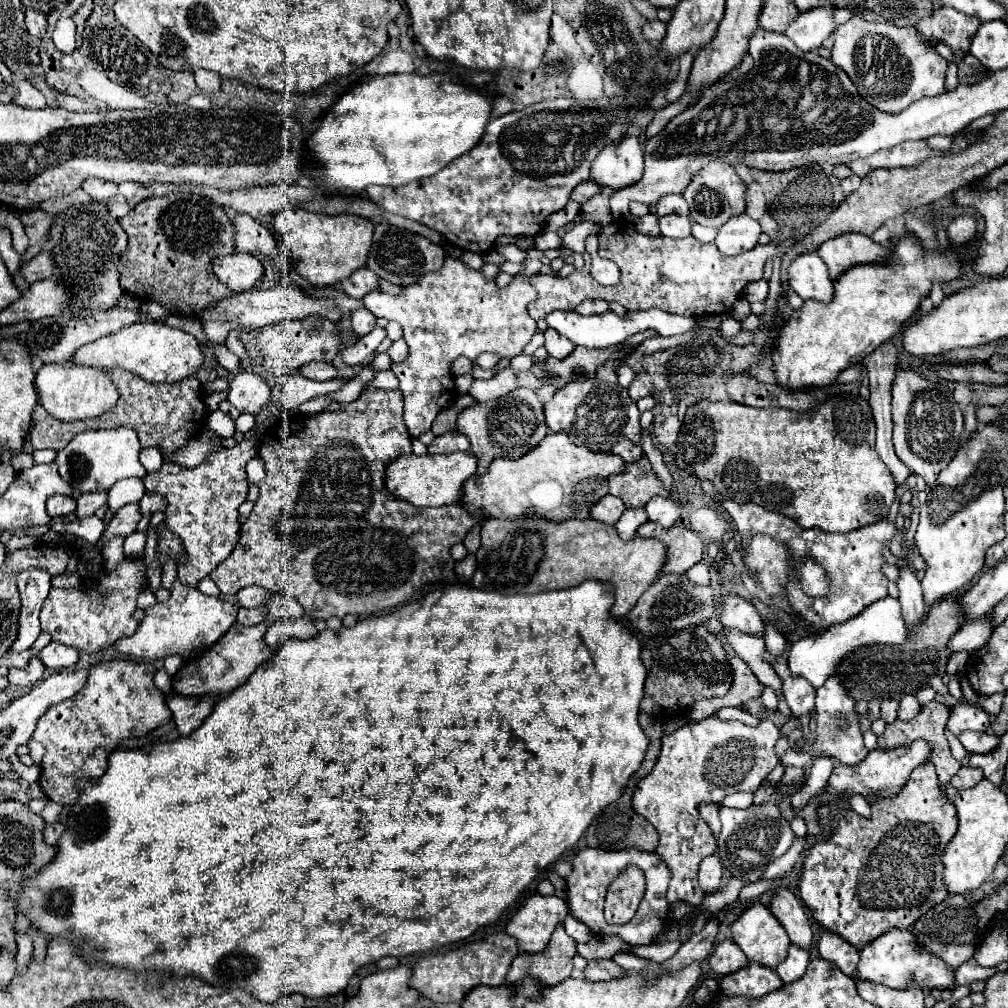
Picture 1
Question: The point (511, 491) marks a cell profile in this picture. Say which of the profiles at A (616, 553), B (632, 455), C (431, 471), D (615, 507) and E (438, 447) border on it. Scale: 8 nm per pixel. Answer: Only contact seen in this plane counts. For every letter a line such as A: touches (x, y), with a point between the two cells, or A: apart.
A: touches (538, 517)
B: touches (619, 456)
C: touches (462, 486)
D: touches (596, 503)
E: apart

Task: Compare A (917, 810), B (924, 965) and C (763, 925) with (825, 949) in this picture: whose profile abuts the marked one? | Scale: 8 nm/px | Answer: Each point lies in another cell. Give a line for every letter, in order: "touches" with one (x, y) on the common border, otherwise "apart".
A: touches (840, 937)
B: touches (856, 964)
C: apart

